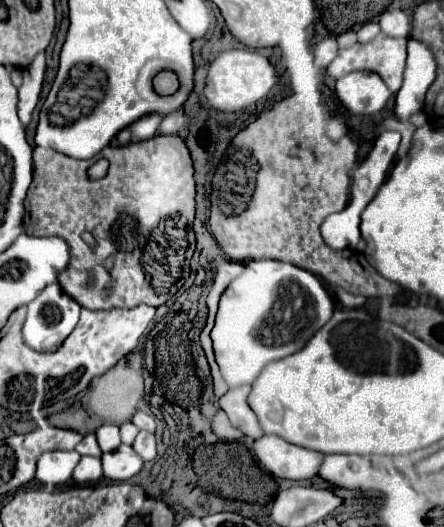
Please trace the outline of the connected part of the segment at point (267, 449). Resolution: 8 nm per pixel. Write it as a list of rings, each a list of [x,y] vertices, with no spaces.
[[[265,435],[257,439],[253,443],[253,453],[267,473],[291,481],[305,481],[317,477],[319,467],[325,459],[325,453],[297,447],[277,435]]]

